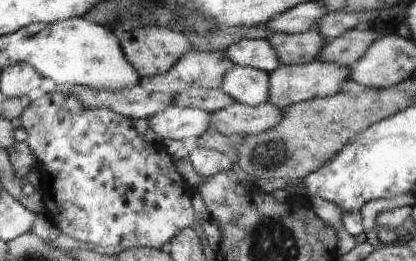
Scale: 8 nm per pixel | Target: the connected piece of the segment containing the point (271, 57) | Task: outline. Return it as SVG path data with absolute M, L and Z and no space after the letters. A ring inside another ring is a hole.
M252 38L237 41L225 49L226 57L235 65L242 67L252 67L260 71L266 71L271 74L281 66L278 53L270 45L267 39Z

